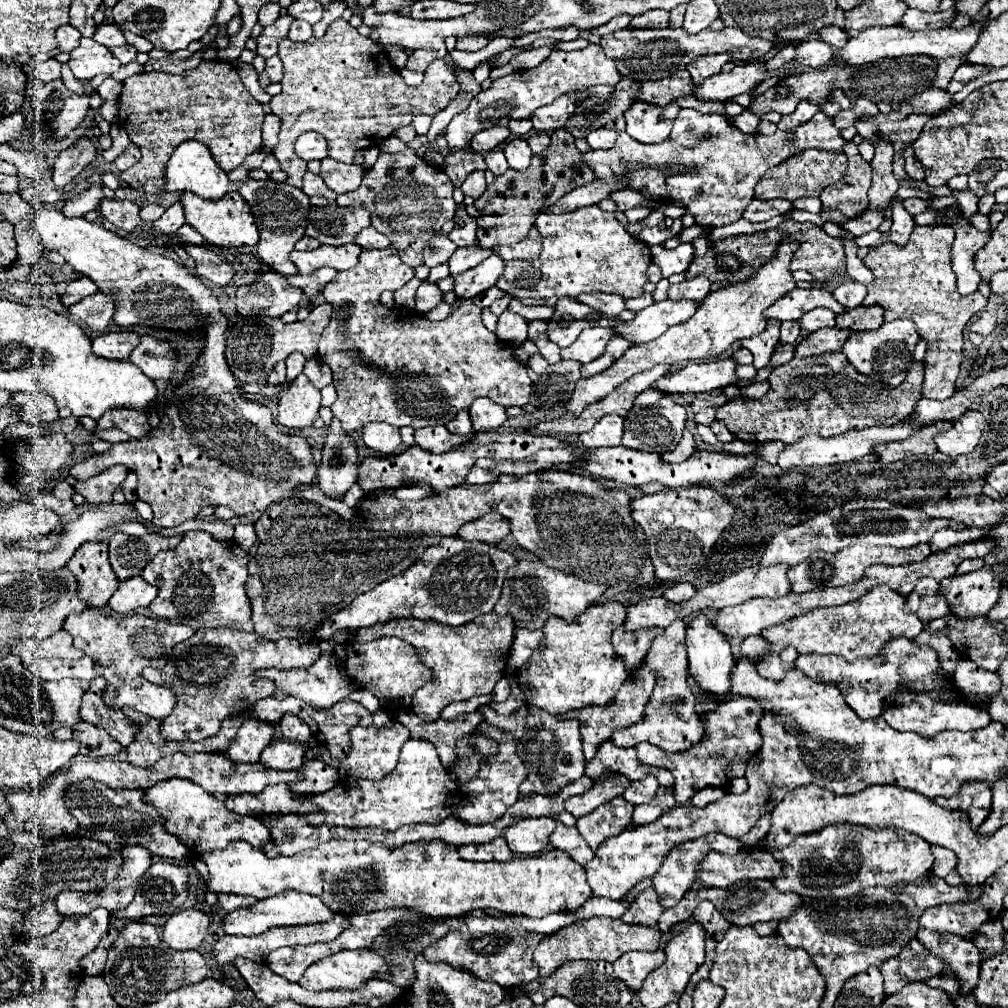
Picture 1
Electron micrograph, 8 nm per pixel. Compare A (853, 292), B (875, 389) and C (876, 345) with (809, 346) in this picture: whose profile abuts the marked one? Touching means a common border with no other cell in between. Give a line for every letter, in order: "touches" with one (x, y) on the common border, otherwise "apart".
A: apart
B: touches (817, 355)
C: touches (845, 341)

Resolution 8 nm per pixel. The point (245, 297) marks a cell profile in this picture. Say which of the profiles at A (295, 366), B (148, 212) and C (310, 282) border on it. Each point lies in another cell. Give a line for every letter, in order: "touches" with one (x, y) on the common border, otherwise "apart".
A: apart
B: apart
C: touches (294, 285)

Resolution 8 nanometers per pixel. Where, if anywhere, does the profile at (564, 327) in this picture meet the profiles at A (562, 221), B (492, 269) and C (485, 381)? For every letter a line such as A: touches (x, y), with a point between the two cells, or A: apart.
A: touches (567, 296)
B: apart
C: apart

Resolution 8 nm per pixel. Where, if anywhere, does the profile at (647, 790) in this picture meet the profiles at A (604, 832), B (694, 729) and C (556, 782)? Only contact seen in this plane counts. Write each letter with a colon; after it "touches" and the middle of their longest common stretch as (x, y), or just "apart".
A: touches (627, 801)
B: apart
C: apart

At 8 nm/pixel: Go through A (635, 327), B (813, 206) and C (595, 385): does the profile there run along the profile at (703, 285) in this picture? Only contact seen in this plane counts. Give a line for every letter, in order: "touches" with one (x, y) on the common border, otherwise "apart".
A: touches (682, 299)
B: apart
C: touches (704, 296)

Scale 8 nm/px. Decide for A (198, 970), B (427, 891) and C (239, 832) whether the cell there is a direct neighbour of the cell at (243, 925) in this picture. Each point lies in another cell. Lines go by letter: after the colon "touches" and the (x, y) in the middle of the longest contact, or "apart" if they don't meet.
A: apart
B: touches (283, 892)
C: apart

